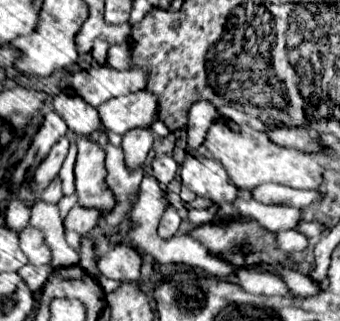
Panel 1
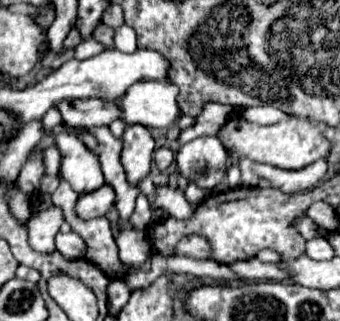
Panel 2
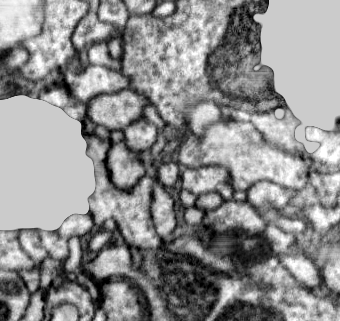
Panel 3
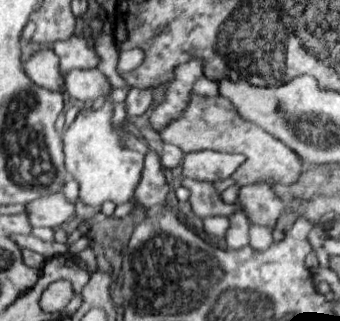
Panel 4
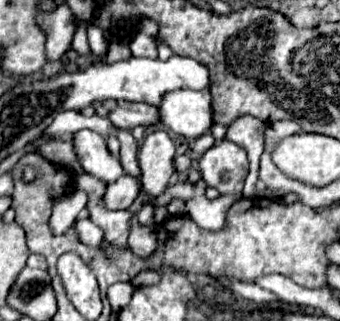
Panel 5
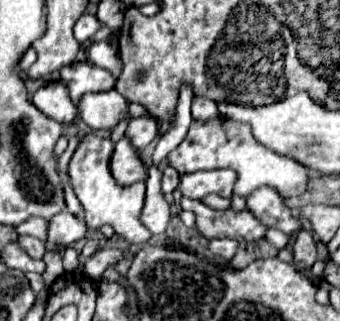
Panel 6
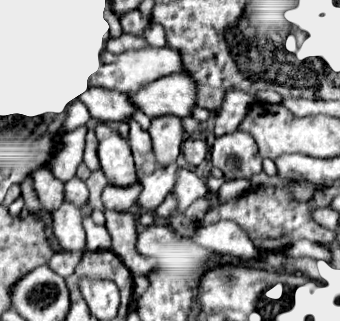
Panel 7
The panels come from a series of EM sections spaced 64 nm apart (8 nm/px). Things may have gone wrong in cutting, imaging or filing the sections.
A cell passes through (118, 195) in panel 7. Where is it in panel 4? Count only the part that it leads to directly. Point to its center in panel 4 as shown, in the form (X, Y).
(50, 211)

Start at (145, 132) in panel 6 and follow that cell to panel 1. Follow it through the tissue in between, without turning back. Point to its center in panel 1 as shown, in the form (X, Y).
(136, 144)

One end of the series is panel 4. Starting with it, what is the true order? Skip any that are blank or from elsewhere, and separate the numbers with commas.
4, 6, 3, 1, 7, 2, 5

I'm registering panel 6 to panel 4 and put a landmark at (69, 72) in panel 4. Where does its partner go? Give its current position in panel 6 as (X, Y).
(72, 95)

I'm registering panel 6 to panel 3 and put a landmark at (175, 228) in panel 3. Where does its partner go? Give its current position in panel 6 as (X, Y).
(174, 229)

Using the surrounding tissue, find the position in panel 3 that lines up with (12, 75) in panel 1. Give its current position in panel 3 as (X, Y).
(4, 77)

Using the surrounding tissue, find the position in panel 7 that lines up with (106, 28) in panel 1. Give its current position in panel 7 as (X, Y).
(120, 12)

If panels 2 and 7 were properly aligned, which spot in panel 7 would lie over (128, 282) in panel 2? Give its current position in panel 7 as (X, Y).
(153, 272)

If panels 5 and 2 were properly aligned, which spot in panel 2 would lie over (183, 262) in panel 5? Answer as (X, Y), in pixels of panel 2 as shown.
(172, 259)

